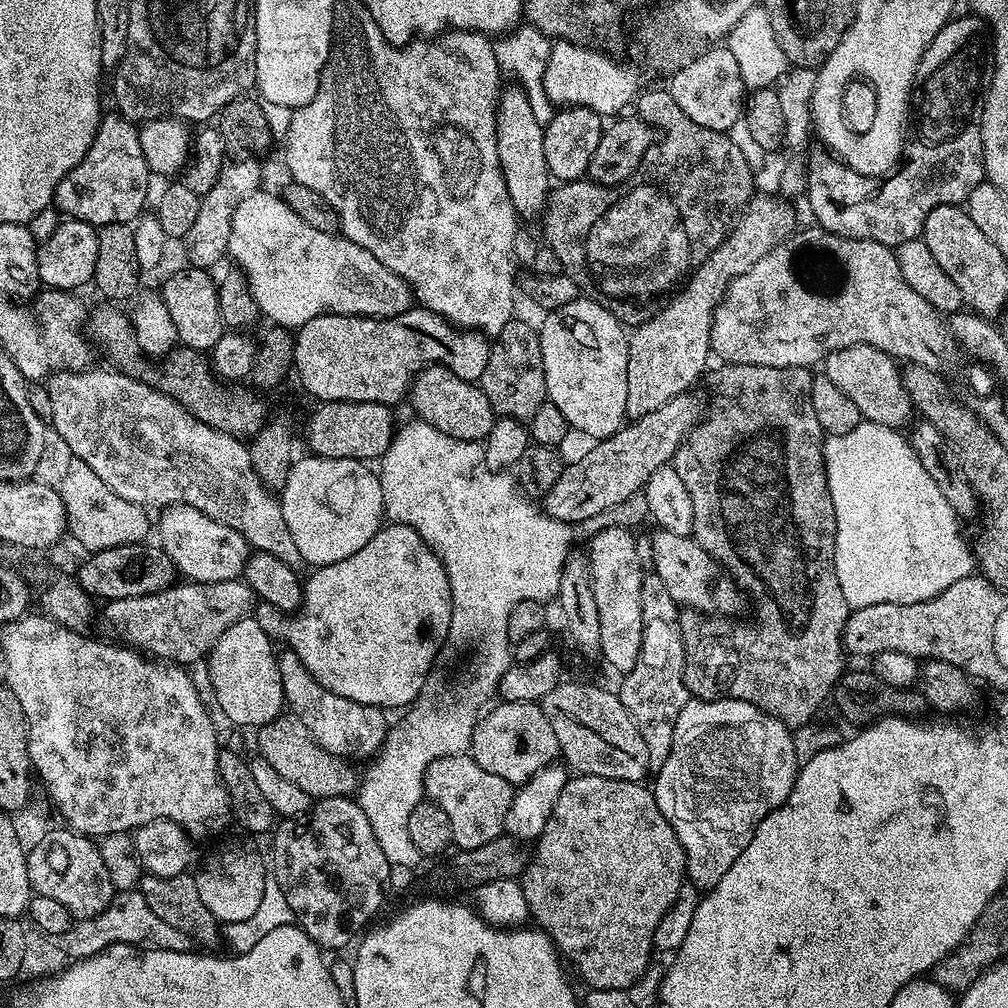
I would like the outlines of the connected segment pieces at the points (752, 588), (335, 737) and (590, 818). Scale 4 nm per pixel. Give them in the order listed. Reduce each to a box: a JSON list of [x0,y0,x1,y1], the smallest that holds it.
[[671,363,850,730],[276,650,390,762],[520,775,688,992]]

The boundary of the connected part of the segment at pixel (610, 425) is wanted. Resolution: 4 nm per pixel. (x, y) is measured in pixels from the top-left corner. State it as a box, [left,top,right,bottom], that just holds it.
[539,298,629,441]

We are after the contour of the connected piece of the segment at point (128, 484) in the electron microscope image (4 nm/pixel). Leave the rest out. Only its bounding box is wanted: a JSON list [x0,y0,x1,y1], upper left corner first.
[46,370,304,569]

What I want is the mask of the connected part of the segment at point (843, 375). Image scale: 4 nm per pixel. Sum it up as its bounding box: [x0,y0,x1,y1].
[822,344,914,430]

